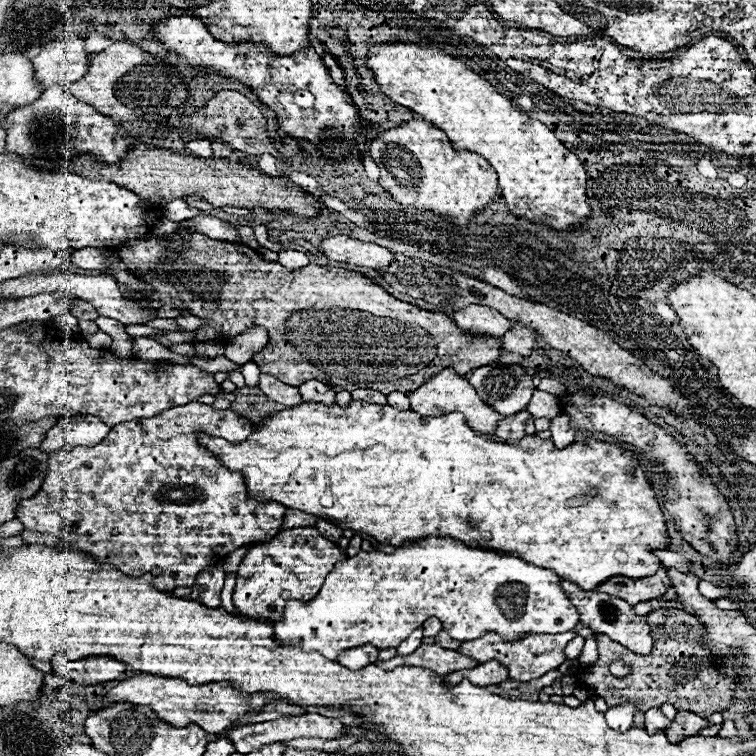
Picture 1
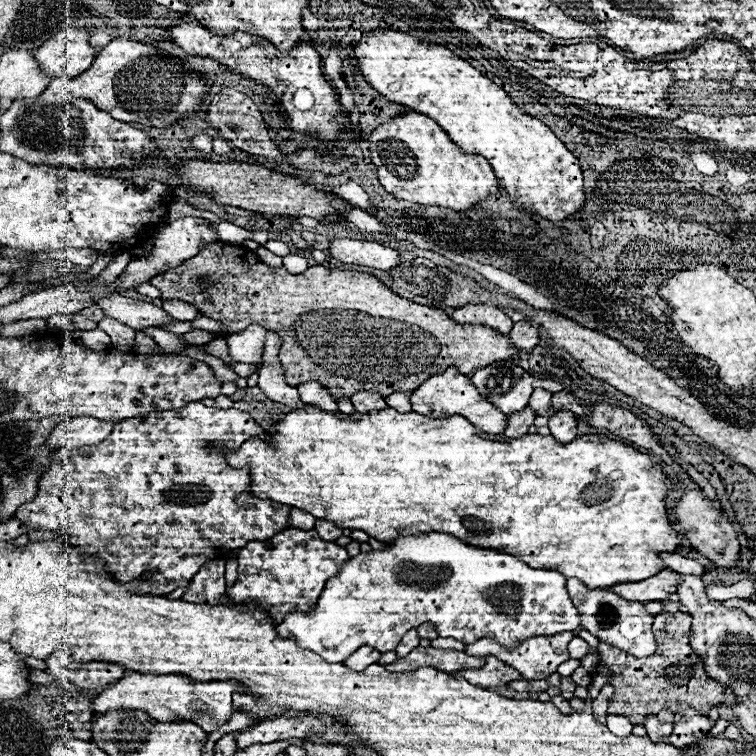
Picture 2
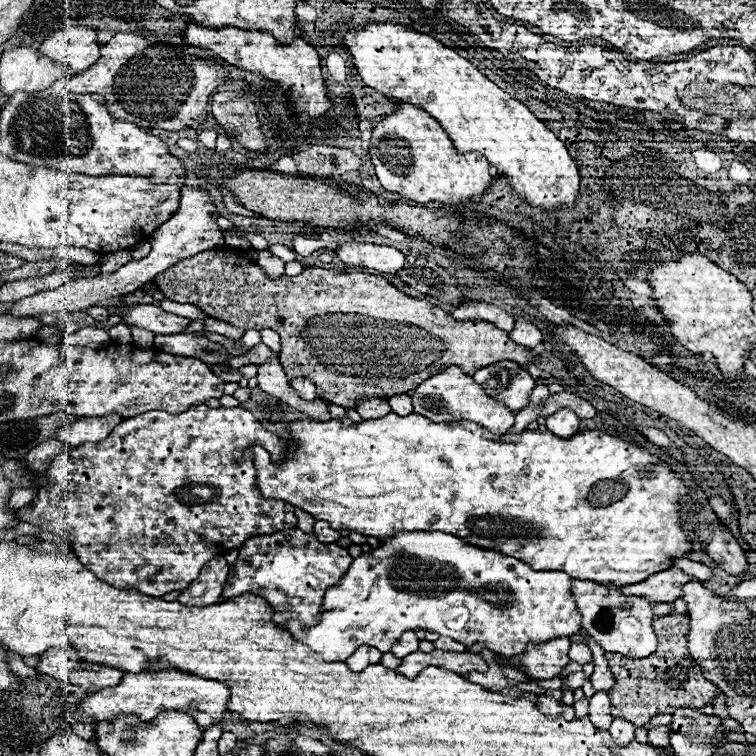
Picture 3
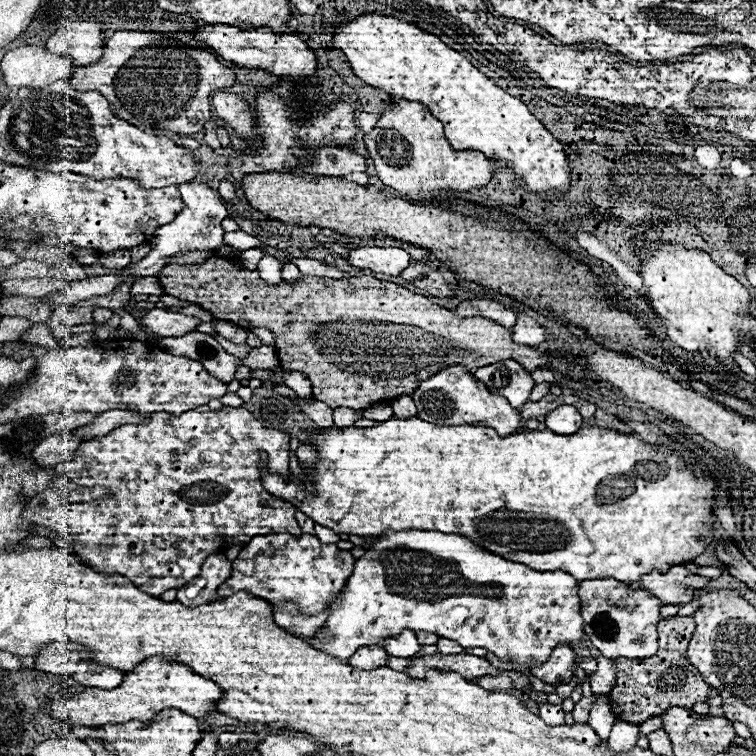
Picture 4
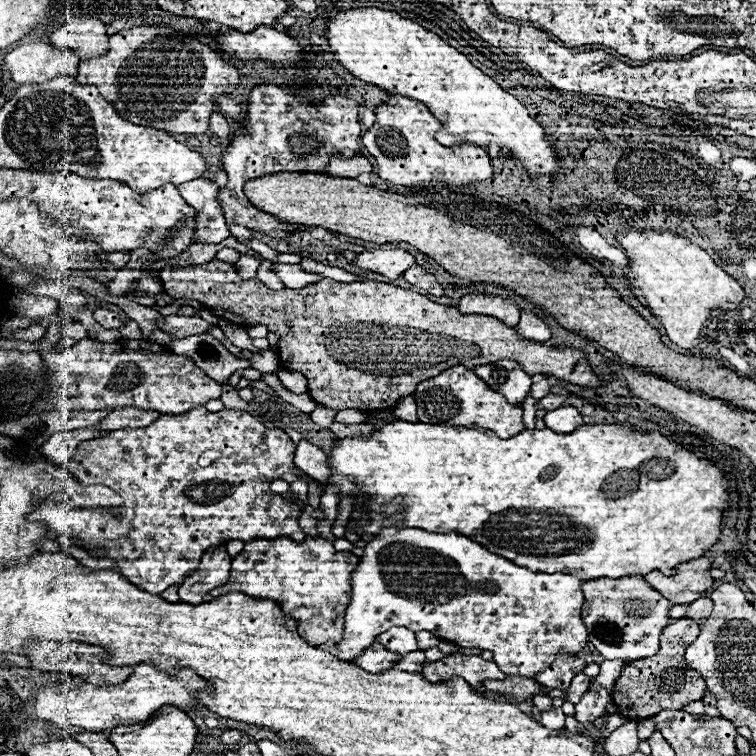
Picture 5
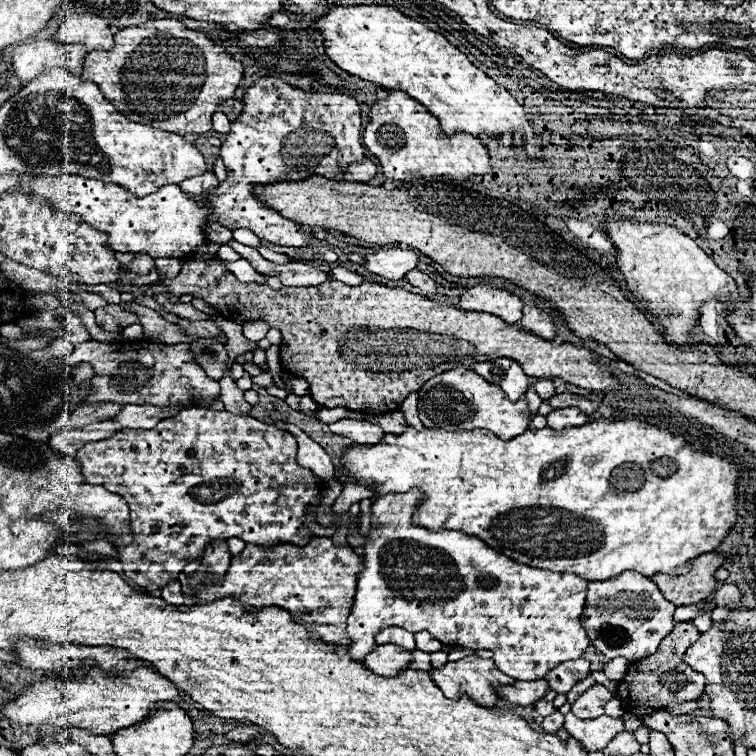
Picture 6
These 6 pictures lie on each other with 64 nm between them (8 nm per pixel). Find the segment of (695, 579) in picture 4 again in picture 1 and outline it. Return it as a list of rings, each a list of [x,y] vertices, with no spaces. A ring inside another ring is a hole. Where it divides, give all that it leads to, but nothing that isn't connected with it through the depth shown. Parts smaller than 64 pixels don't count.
[[[660,568],[656,574],[638,578],[638,580],[624,578],[624,576],[612,576],[600,586],[596,586],[594,590],[610,594],[610,596],[618,596],[626,600],[628,604],[638,604],[638,602],[646,602],[656,596],[662,596],[668,586],[672,586],[672,582],[668,580],[668,574],[664,572],[664,568]]]

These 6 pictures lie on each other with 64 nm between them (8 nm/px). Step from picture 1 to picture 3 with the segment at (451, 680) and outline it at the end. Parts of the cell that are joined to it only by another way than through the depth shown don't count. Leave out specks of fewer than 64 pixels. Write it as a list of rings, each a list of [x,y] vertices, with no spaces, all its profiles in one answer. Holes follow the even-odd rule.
[[[484,649],[479,653],[484,660],[487,660],[488,670],[486,672],[470,672],[466,678],[474,684],[480,684],[486,690],[502,690],[508,686],[514,686],[516,682],[526,682],[528,676],[524,672],[518,672],[516,668],[502,668],[494,662],[494,652]]]

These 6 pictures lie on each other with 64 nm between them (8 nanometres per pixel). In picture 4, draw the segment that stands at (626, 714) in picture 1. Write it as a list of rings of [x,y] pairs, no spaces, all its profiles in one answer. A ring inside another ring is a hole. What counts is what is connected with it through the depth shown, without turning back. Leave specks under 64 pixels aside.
[[[618,720],[608,736],[608,746],[614,752],[626,752],[628,748],[632,748],[632,744],[636,744],[636,740],[638,740],[638,726]]]

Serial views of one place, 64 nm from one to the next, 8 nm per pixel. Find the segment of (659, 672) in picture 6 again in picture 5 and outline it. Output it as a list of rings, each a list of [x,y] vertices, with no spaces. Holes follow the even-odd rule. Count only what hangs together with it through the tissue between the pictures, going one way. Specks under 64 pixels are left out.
[[[670,618],[670,624],[662,630],[660,636],[660,650],[650,658],[624,664],[620,678],[612,688],[612,702],[616,704],[616,710],[622,718],[642,720],[658,714],[660,710],[680,710],[690,702],[704,698],[704,678],[696,670],[688,668],[688,662],[684,660],[684,648],[696,640],[696,632],[698,624],[692,618]]]

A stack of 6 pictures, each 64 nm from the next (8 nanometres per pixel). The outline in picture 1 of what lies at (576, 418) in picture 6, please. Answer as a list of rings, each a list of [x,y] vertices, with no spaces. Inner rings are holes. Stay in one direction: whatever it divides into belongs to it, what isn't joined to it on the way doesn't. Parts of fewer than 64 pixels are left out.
[[[566,414],[552,418],[550,432],[552,432],[552,442],[556,448],[566,448],[574,442],[574,430],[570,428],[570,420]]]

